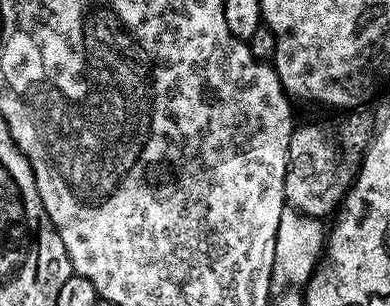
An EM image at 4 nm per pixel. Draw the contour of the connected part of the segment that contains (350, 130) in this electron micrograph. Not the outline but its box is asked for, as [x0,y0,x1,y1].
[285,111,373,219]

